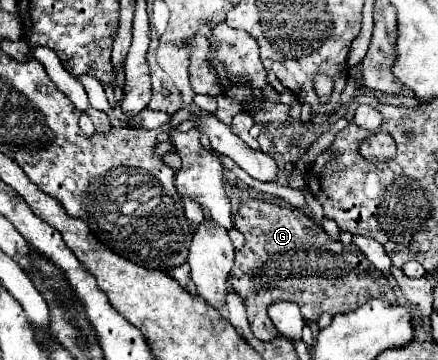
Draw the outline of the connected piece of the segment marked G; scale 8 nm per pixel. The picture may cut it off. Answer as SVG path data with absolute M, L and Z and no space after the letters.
M245 200L239 206L239 212L235 214L233 226L245 236L245 246L235 252L235 266L231 268L229 282L243 298L247 306L249 326L259 340L271 340L275 336L275 326L267 318L267 306L279 300L291 300L299 304L305 322L317 322L321 314L347 314L373 298L387 298L389 302L395 302L395 292L389 286L387 278L369 266L369 260L355 244L345 246L339 240L331 240L325 230L315 224L307 212L299 208L289 210L279 208L275 204L267 204L263 200Z

